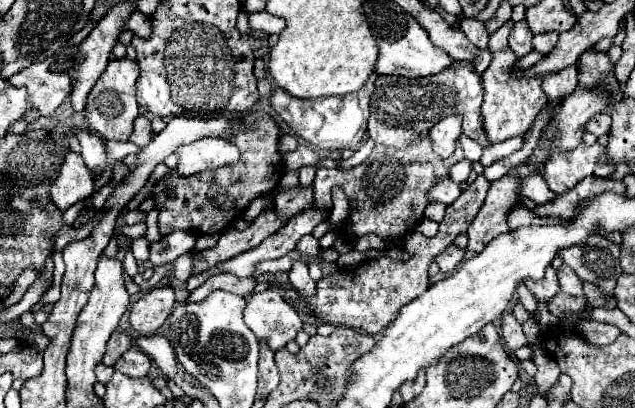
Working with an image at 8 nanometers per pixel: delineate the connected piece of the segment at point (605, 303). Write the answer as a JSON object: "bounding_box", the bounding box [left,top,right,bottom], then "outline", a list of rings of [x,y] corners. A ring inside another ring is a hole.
{"bounding_box":[583,283,617,309],"outline":[[[585,283],[583,285],[583,291],[585,291],[585,297],[587,297],[587,303],[591,305],[591,307],[607,307],[607,309],[613,309],[613,307],[617,307],[617,301],[615,301],[615,297],[605,297],[603,293],[599,293],[599,289],[595,287],[595,285],[591,285],[591,283]]]}

